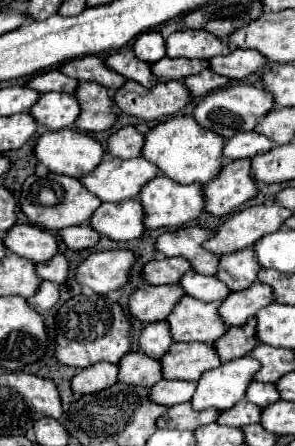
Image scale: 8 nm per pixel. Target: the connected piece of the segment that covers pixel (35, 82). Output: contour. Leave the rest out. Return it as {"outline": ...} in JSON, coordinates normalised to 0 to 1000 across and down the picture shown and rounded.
{"outline":[[[166,155],[166,159],[146,159],[146,164],[125,164],[119,173],[105,173],[85,195],[98,200],[119,200],[132,209],[159,209],[159,204],[227,204],[227,209],[247,209],[254,195],[261,195],[261,182],[214,168],[207,159],[193,155]]]}

